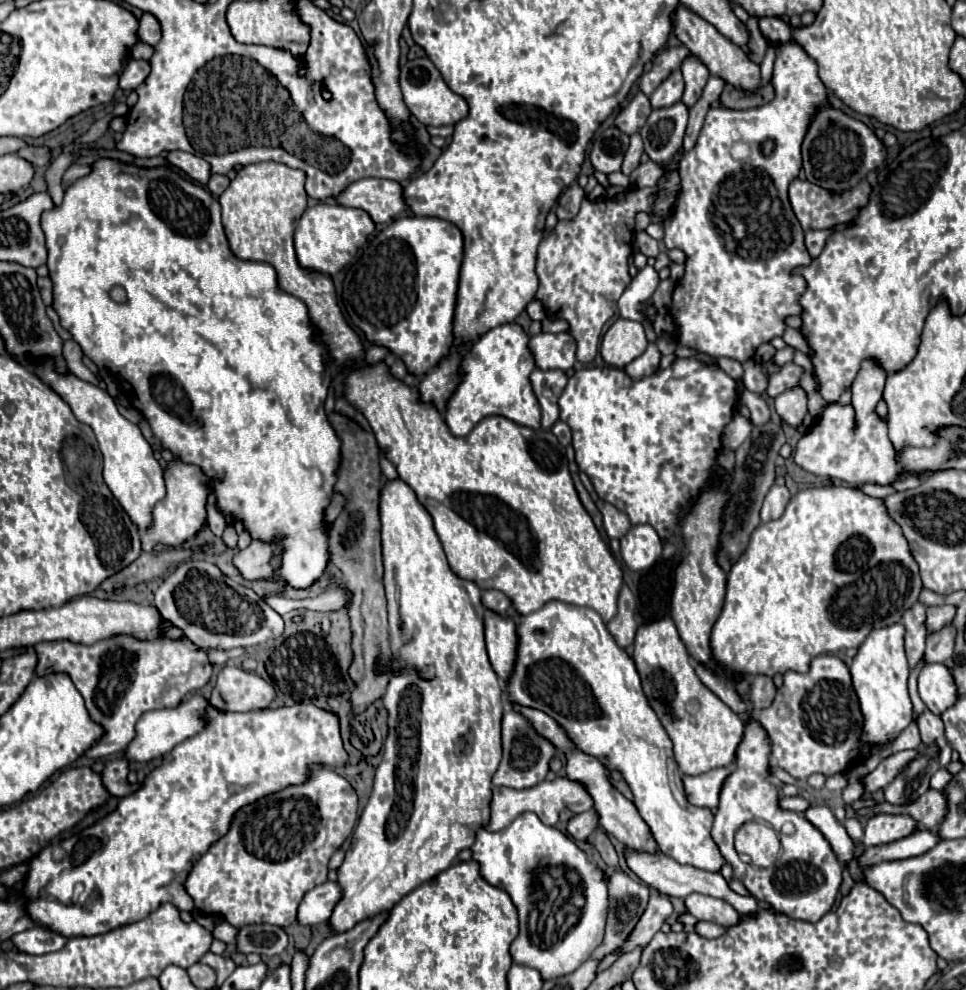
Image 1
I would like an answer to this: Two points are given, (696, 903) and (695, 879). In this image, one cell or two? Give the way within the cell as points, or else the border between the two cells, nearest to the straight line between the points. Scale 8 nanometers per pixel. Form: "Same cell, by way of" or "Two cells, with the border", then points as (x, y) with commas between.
Two cells, with the border (685, 899), (689, 894), (694, 893), (720, 898), (731, 904), (740, 915)

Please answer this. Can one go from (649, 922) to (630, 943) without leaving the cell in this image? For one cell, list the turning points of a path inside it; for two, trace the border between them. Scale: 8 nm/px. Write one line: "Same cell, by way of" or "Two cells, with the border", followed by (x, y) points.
Same cell, by way of (638, 932)

